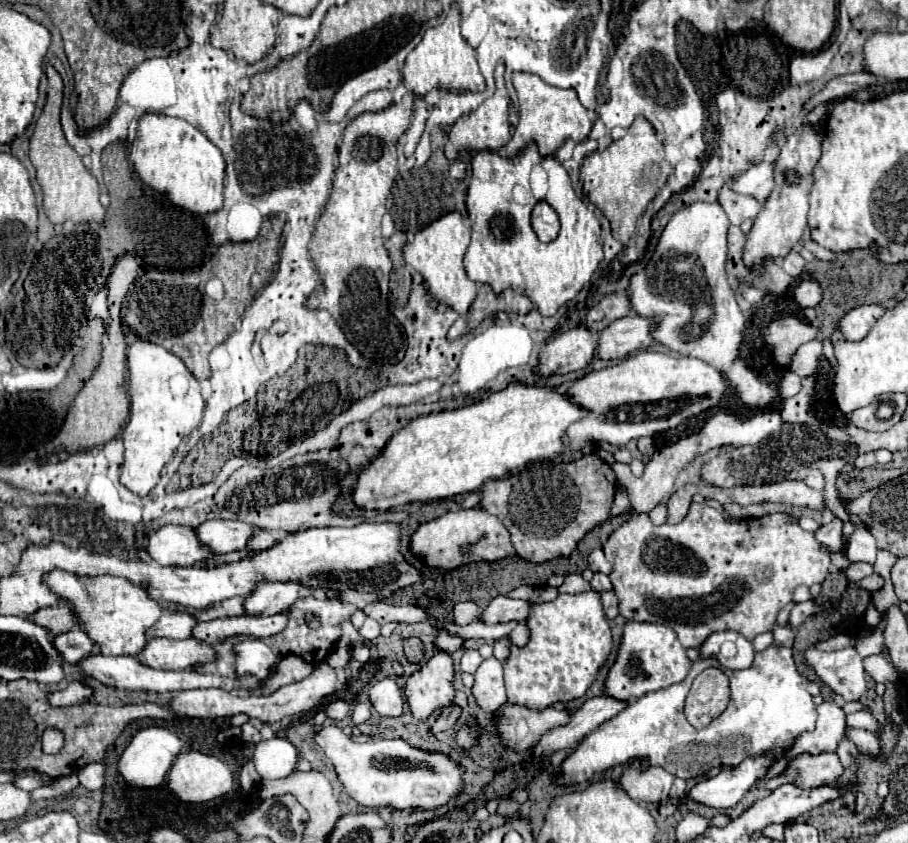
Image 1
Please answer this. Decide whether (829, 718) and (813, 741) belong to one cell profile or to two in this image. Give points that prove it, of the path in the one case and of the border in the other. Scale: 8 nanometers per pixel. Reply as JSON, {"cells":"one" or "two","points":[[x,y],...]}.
{"cells":"one","points":[[829,734]]}

